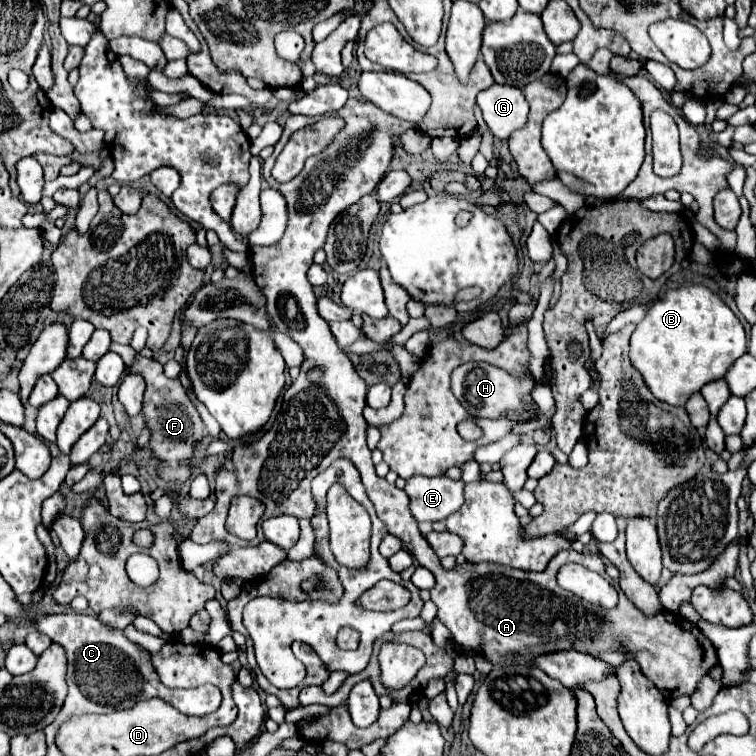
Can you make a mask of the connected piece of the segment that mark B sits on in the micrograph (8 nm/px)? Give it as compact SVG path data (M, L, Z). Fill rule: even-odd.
M683 285L677 289L667 289L649 307L645 319L637 325L637 329L631 335L633 365L641 371L651 393L669 405L685 405L691 393L697 393L709 381L721 379L727 373L729 365L745 351L747 351L747 335L741 321L723 303L723 299L705 285Z

